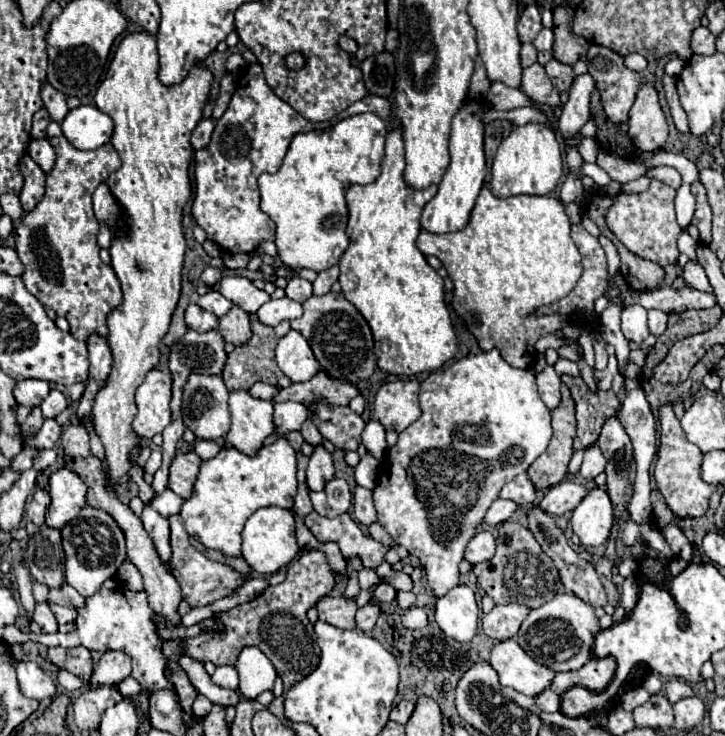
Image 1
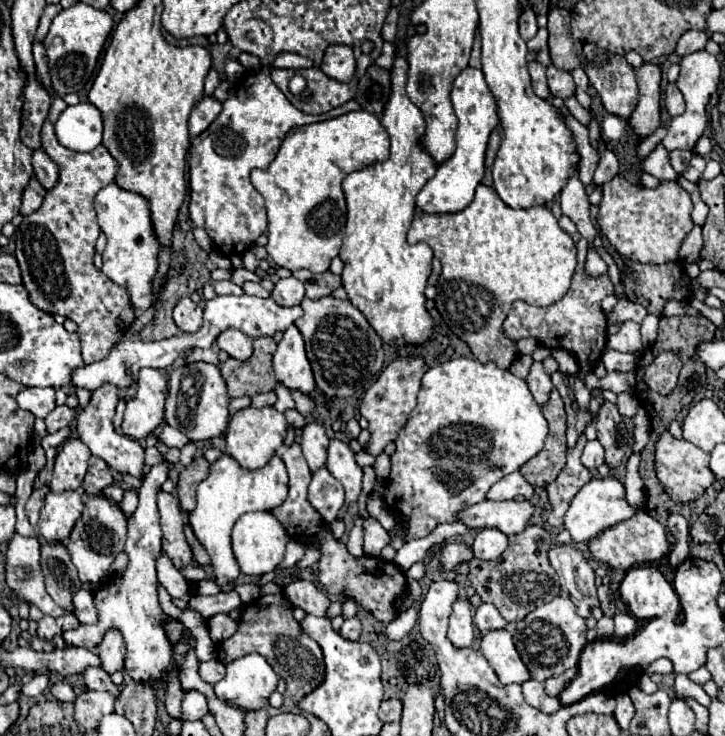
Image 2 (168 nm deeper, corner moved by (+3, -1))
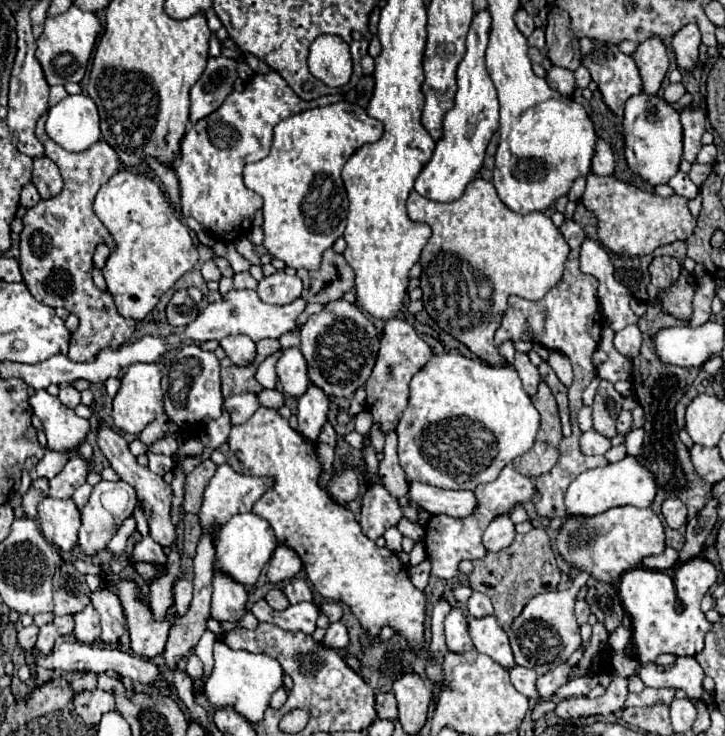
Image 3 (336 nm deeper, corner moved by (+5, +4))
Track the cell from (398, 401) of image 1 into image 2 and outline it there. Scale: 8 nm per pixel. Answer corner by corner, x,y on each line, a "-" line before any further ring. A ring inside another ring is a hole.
397,358
379,374
375,384
365,392
361,406
359,406
361,416
367,418
369,432
371,432
371,440
365,452
377,456
383,452
383,448
389,442
397,438
397,432
405,426
411,410
415,408
415,396
421,388
421,378
425,372
427,372
427,366
423,358

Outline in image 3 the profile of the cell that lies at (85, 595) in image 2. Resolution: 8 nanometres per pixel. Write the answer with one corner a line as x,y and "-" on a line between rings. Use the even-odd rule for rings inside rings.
87,605
81,613
75,615
73,635
77,641
91,645
99,641
99,613
91,605

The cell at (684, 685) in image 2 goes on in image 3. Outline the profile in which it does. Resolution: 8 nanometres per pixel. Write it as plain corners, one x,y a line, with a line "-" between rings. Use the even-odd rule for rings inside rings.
643,689
641,693
629,693
625,707
651,707
651,705
671,705
675,689

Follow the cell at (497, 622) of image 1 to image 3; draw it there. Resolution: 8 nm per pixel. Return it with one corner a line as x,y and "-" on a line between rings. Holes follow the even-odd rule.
473,591
473,595
467,601
467,609
473,617
485,617
485,615
493,613
491,599
485,593
479,593
479,591

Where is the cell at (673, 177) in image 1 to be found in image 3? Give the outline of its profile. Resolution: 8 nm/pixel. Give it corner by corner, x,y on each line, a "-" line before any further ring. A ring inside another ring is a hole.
639,93
627,99
623,115
625,135
625,161
633,173
637,173
649,185
667,183
681,165
683,159
683,129
679,111
673,109
663,97

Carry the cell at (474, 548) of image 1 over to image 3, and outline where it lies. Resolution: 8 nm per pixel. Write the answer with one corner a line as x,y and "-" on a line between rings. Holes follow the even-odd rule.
509,515
495,517
483,535
483,545
487,551
501,551
515,539
515,525

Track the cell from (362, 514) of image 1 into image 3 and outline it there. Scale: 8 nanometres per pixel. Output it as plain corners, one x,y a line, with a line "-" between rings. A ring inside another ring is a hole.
329,421
323,425
323,429
321,429
321,433
319,433
317,441
327,443
327,445
331,445
331,447
335,447
335,445
337,445
337,433
335,433
335,429
333,429
333,425
331,425

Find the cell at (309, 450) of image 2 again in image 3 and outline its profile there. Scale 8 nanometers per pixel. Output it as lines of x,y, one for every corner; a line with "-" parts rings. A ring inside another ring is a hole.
309,385
307,393
299,397
299,433
311,441
317,439
323,423
327,421
327,411
329,411
329,397
319,389
317,385

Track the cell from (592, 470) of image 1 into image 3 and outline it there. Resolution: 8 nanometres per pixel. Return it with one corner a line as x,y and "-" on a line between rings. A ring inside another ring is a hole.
595,429
581,435
581,451
585,455
605,455
605,451
611,447
611,439
603,437

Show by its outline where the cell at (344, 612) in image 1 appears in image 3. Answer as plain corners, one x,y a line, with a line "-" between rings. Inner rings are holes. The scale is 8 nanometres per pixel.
293,577
293,579
285,581
285,583
281,585
281,589
283,589
283,593
287,595
289,603
313,601
313,593
311,593
311,589
309,589
309,585
307,585
305,579
297,579
297,577

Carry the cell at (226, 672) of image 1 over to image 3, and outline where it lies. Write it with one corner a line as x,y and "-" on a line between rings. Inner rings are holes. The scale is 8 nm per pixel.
195,653
187,655
185,673
187,673
191,679
201,679
201,677
203,677
203,663
201,663
201,659
199,659

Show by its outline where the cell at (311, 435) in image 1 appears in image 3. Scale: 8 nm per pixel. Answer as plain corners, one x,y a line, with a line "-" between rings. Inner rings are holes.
261,389
257,393
257,399
263,407
271,407
271,409
279,409
285,403
283,395
277,389

